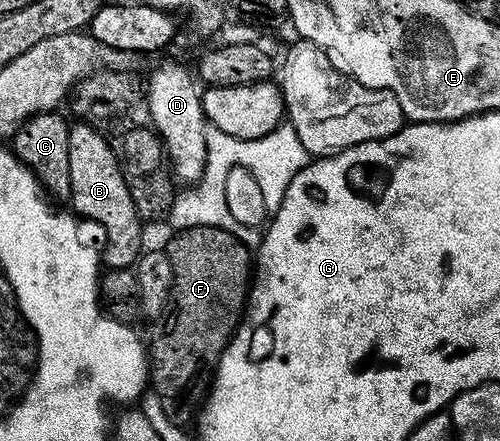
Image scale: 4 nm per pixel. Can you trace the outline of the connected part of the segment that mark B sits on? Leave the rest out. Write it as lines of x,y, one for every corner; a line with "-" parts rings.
85,123
71,124
68,135
68,175
69,200
74,201
73,212
87,222
95,221
106,228
106,249
104,245
100,253
101,260
105,264
107,261
110,269
131,268
144,249
144,218
138,214
136,203
128,191
128,183
124,179
122,166
118,164
114,148
99,129
93,129

